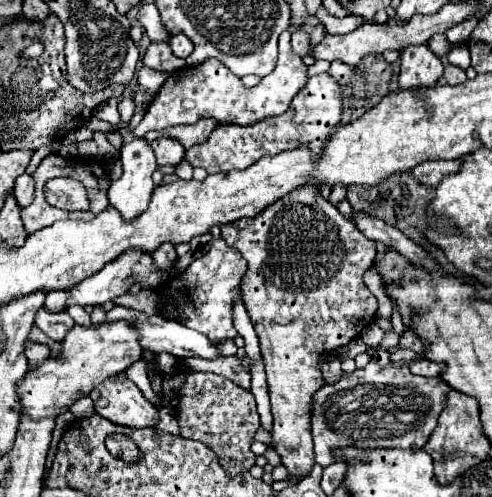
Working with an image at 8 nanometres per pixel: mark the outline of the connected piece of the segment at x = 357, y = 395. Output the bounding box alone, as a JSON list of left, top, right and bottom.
[312,363,450,467]

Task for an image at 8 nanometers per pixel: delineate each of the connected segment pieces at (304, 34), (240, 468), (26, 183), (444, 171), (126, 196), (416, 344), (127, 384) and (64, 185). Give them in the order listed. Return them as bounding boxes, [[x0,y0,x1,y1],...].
[[292,31,310,57],[176,371,260,475],[14,173,34,207],[412,159,462,185],[108,139,156,219],[398,329,424,353],[90,377,158,429],[44,177,90,211]]

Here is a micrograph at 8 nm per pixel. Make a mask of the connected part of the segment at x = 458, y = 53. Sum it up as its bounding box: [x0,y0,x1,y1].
[446,45,470,69]

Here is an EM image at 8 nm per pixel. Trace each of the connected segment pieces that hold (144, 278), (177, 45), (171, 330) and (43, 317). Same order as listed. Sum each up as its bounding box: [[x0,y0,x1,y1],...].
[[68,251,164,305],[170,35,192,59],[106,307,221,359],[34,309,74,341]]

